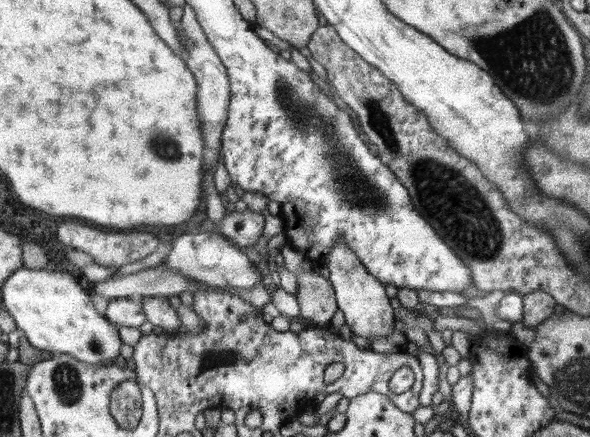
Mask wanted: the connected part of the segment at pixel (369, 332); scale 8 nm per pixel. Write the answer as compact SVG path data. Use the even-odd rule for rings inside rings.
M340 238L333 243L333 249L331 249L326 263L338 308L345 315L345 324L349 326L353 334L363 336L363 338L391 335L397 321L393 314L395 305L387 297L385 285L371 276L370 272L367 272L357 255Z

